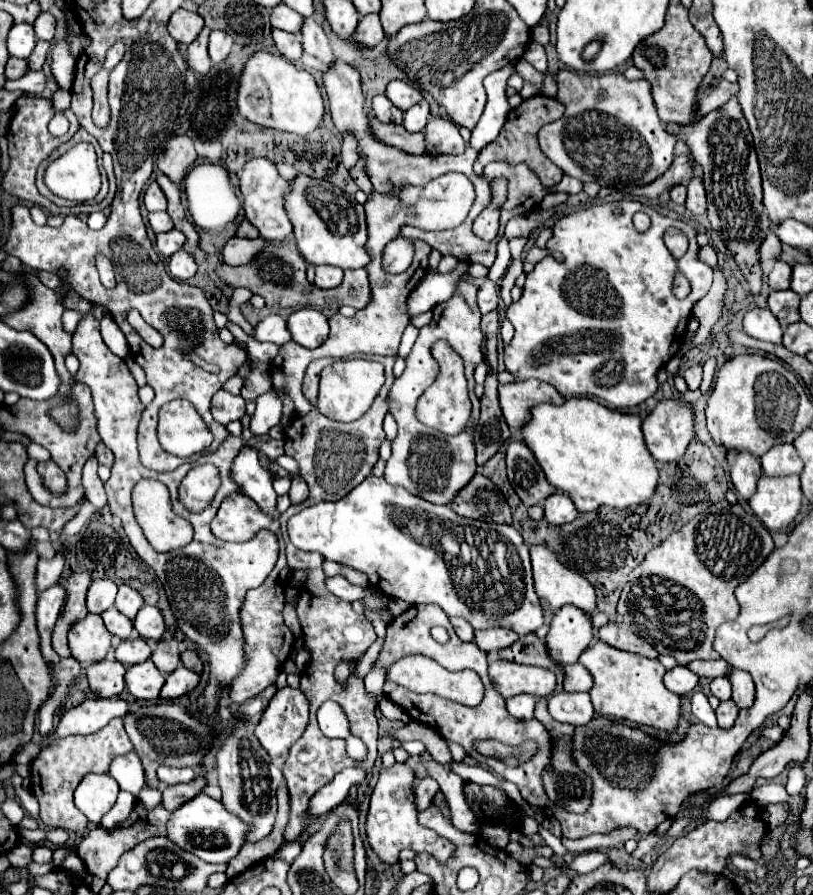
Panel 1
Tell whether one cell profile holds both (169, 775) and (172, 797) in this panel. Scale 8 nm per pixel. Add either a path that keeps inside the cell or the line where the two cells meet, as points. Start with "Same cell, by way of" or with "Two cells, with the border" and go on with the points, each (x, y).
Two cells, with the border (163, 786), (188, 783), (191, 782), (197, 776)

